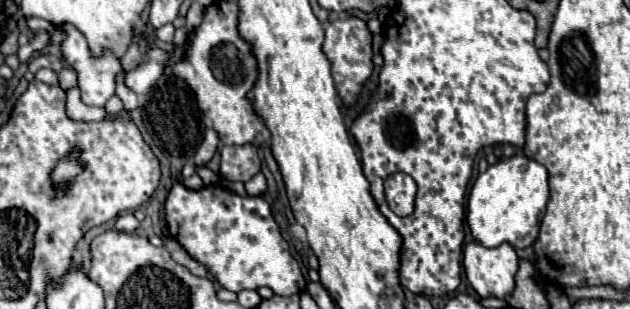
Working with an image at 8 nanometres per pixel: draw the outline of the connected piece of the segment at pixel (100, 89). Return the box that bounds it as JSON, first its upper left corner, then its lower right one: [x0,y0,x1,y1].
[55,23,123,105]

